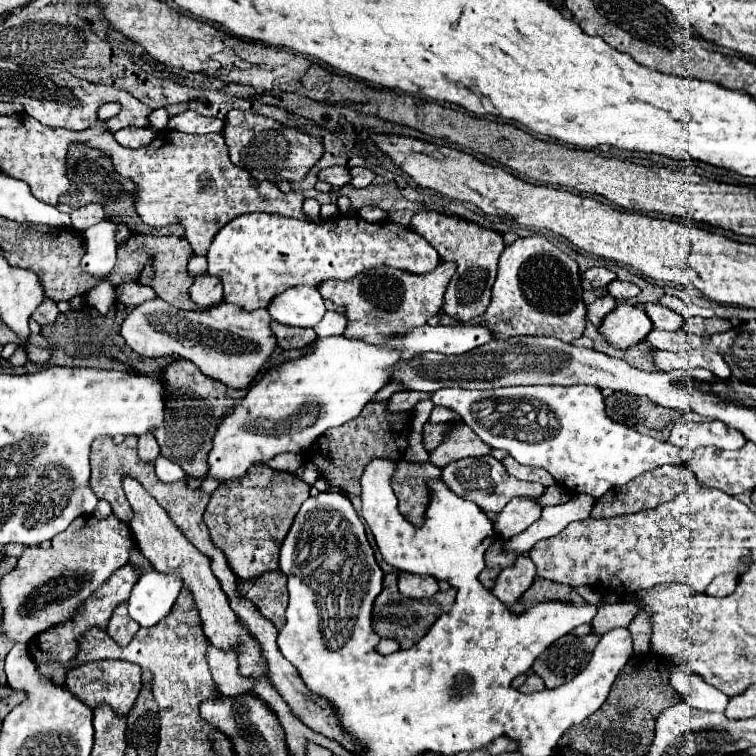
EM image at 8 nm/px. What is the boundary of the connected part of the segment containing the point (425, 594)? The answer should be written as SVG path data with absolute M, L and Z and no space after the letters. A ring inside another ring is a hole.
M399 574L399 592L407 598L431 598L439 590L433 576Z

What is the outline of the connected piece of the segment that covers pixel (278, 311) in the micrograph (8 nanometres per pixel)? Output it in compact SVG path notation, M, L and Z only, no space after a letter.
M295 286L275 296L267 306L271 318L285 326L313 328L325 316L324 299L317 288Z

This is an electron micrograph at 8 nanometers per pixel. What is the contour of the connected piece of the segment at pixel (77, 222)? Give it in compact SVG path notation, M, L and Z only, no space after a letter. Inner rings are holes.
M87 204L87 206L71 212L71 222L79 230L91 228L93 224L99 224L101 220L105 220L105 214L103 214L103 208L99 204Z

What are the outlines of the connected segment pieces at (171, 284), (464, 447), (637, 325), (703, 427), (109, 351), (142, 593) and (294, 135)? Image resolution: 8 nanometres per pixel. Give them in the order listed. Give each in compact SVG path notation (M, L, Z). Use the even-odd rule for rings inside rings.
M133 234L125 246L117 248L117 264L109 276L109 280L117 286L121 282L135 282L149 260L149 256L155 258L155 278L153 278L153 290L157 292L159 298L167 300L169 304L183 308L183 310L201 310L189 304L187 300L187 290L193 284L193 278L187 274L187 262L193 256L191 244L185 238L177 236L143 236L143 234Z
M457 422L453 424L453 428L449 428L449 436L445 436L445 440L433 452L429 452L429 462L437 468L445 468L449 462L455 462L459 458L485 456L491 452L493 450L489 448L489 444L485 444L467 424Z
M621 302L605 316L599 330L615 348L629 348L639 344L653 330L653 322L641 306Z
M717 420L709 422L677 422L669 434L669 444L677 448L697 450L703 446L715 446L725 450L737 450L745 446L745 438L741 432L727 428Z
M113 302L113 306L109 308L107 314L101 314L93 306L85 306L77 312L75 310L61 312L53 324L53 330L51 330L51 326L43 328L43 336L49 342L49 346L63 350L67 356L73 356L73 358L109 356L109 358L117 358L122 363L127 363L141 373L152 374L158 370L158 358L144 360L125 344L123 336L119 334L123 320L125 320L125 304L121 304L121 302Z
M149 572L141 574L129 596L129 616L141 626L153 626L165 618L179 596L181 584L177 576Z
M243 110L229 112L229 116L225 118L223 138L225 144L229 146L229 156L233 164L245 168L259 182L269 180L277 184L281 180L289 180L289 182L301 180L323 154L321 142L315 140L313 136L289 128L273 118L265 118Z

